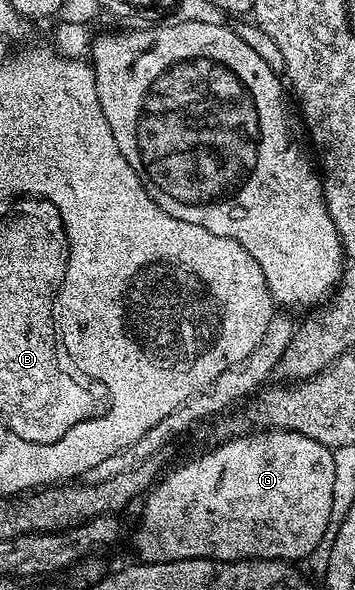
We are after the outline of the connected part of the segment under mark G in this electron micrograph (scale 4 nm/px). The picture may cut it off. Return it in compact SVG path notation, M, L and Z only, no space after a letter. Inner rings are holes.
M259 429L254 433L243 433L220 447L204 453L200 459L191 459L180 465L176 471L164 474L146 492L143 503L143 516L139 519L139 528L135 531L135 551L140 560L145 563L172 563L182 559L216 559L222 563L232 563L238 559L282 559L284 561L305 561L313 549L323 538L325 529L330 525L330 509L333 502L333 457L325 445L313 441L313 437L305 437L296 431L277 431L274 429Z

